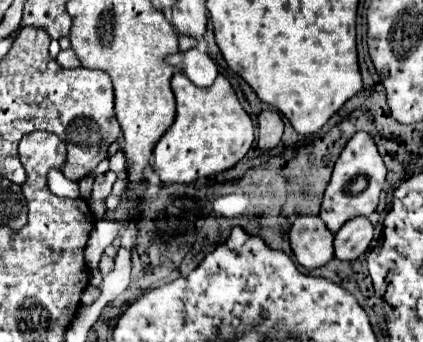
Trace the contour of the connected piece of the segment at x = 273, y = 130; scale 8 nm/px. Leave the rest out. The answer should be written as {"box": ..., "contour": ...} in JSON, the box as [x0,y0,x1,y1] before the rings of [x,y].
{"box":[258,110,284,150],"contour":[[[264,110],[258,116],[258,148],[262,150],[274,148],[282,138],[282,130],[284,130],[284,122],[280,114],[272,110]]]}

